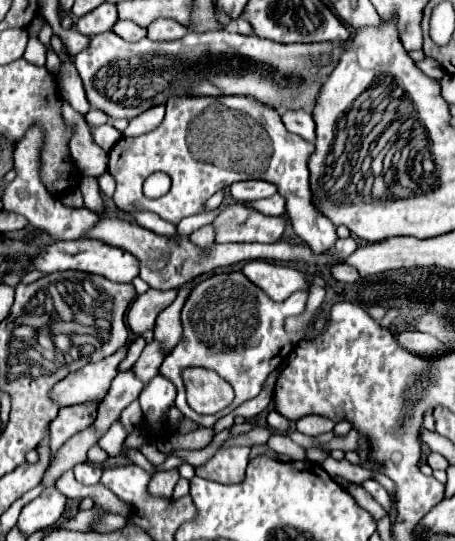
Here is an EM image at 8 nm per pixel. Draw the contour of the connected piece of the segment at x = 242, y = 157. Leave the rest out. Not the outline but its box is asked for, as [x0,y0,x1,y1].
[109,96,337,254]

